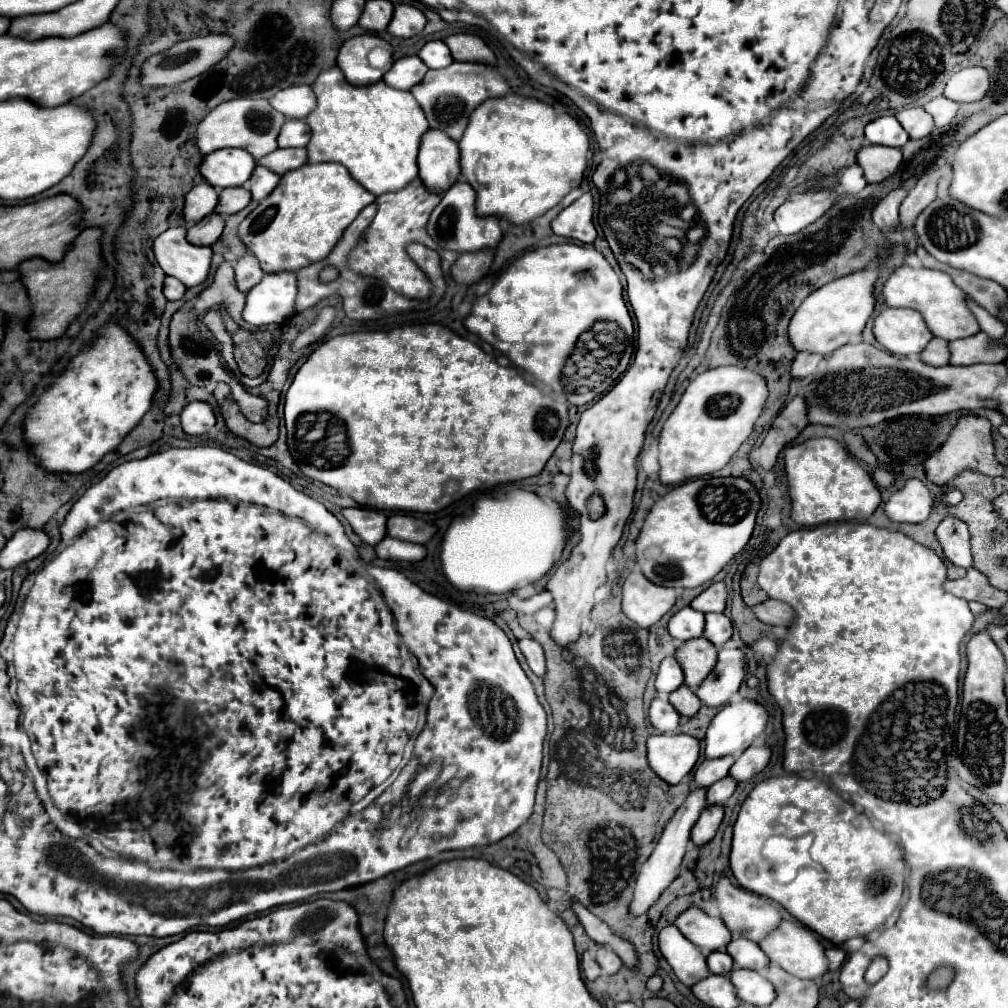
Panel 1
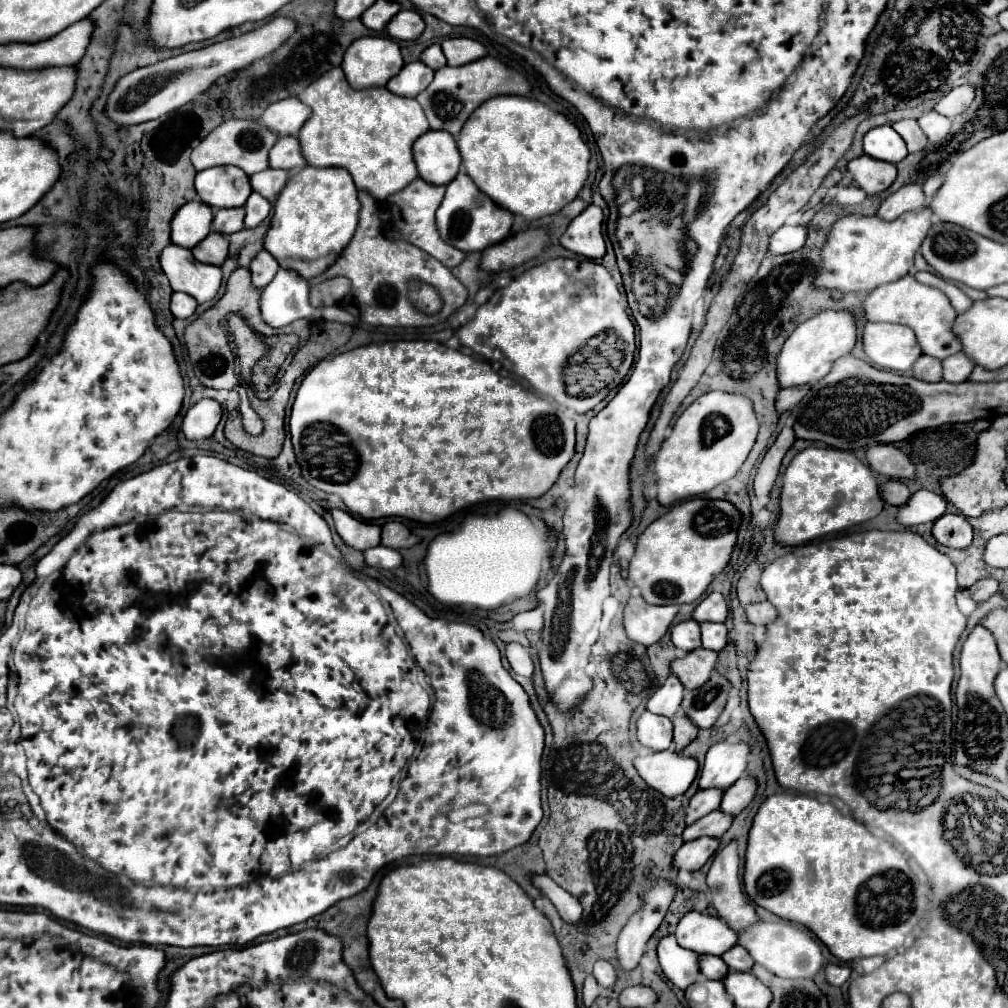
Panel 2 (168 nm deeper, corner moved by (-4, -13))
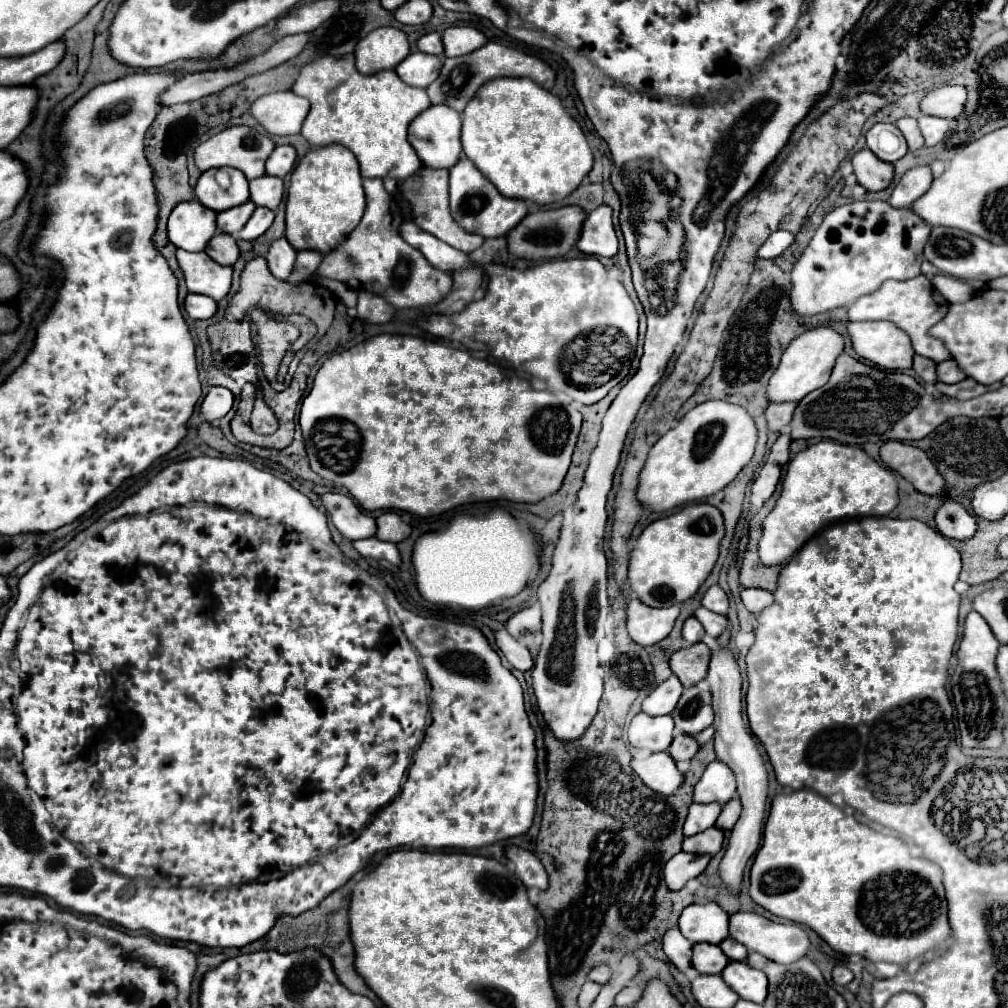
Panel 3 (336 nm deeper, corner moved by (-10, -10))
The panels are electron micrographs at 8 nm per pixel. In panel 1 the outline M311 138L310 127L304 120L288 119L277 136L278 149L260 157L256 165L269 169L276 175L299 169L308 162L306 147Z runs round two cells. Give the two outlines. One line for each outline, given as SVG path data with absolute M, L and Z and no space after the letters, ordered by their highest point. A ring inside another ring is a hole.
M288 119L277 136L278 148L306 148L311 138L310 127L304 120Z
M278 148L256 160L256 165L269 169L276 175L284 175L287 171L299 169L308 162L308 154L306 148Z

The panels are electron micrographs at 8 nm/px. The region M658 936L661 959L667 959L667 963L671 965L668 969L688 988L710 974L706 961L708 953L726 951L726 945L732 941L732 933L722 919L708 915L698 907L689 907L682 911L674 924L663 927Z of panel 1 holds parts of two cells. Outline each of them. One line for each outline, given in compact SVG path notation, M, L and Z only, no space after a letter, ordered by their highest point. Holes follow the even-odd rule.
M702 908L685 909L675 919L674 925L706 955L712 951L726 951L726 945L732 941L732 933L722 919L708 915Z
M674 924L663 927L658 936L661 959L667 959L671 965L668 969L683 985L691 988L696 981L701 981L710 974L707 955L688 941Z

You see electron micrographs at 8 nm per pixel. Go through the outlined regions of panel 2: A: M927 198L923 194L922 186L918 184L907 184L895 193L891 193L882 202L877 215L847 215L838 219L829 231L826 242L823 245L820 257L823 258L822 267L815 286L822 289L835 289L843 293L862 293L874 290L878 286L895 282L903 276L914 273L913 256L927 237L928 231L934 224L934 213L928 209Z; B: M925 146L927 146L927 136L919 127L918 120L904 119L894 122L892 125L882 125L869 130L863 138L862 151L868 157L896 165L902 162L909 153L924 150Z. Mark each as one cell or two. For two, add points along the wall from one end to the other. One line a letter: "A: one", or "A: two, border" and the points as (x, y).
A: two, border (926, 204), (917, 209), (901, 213), (890, 221), (876, 215)
B: two, border (892, 125), (894, 131), (904, 141), (909, 152)

